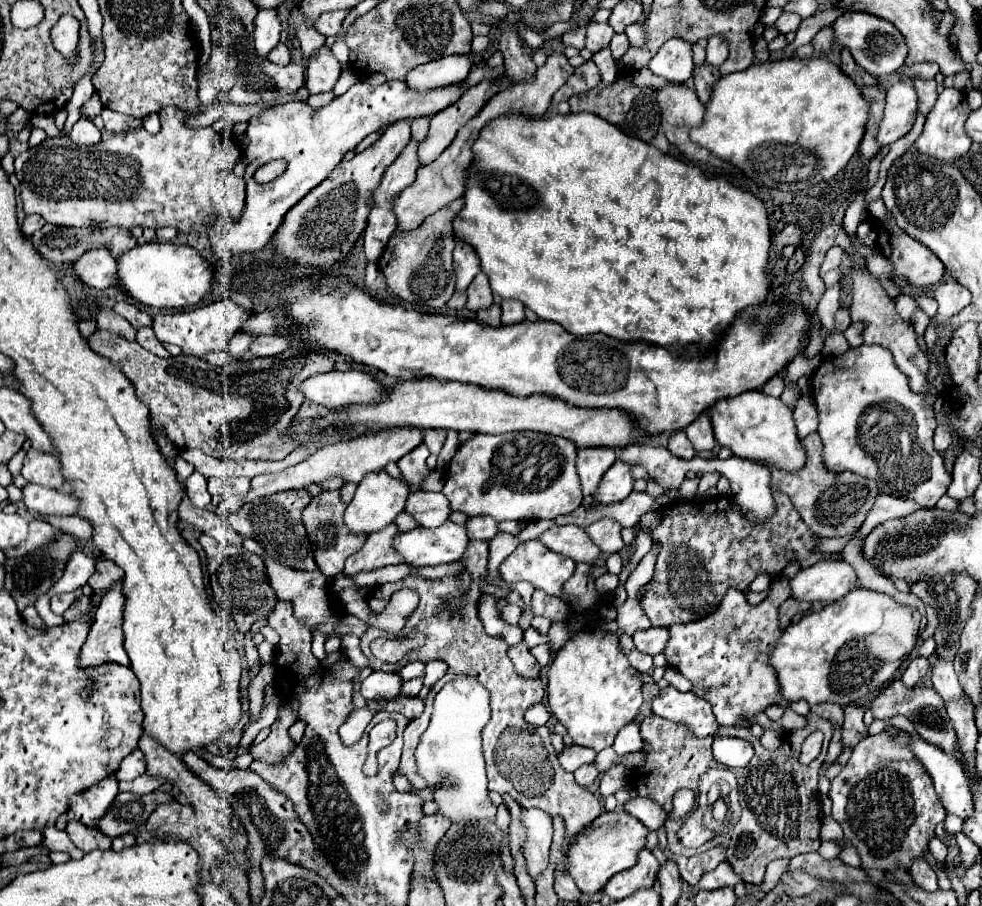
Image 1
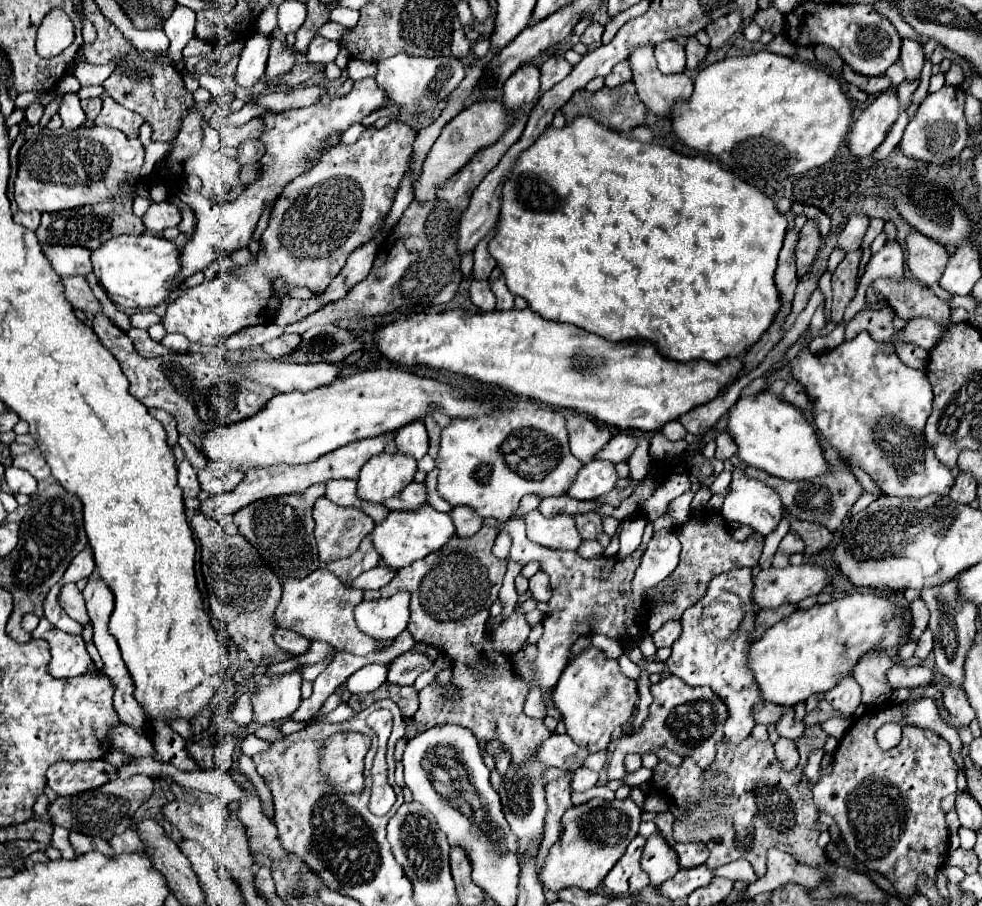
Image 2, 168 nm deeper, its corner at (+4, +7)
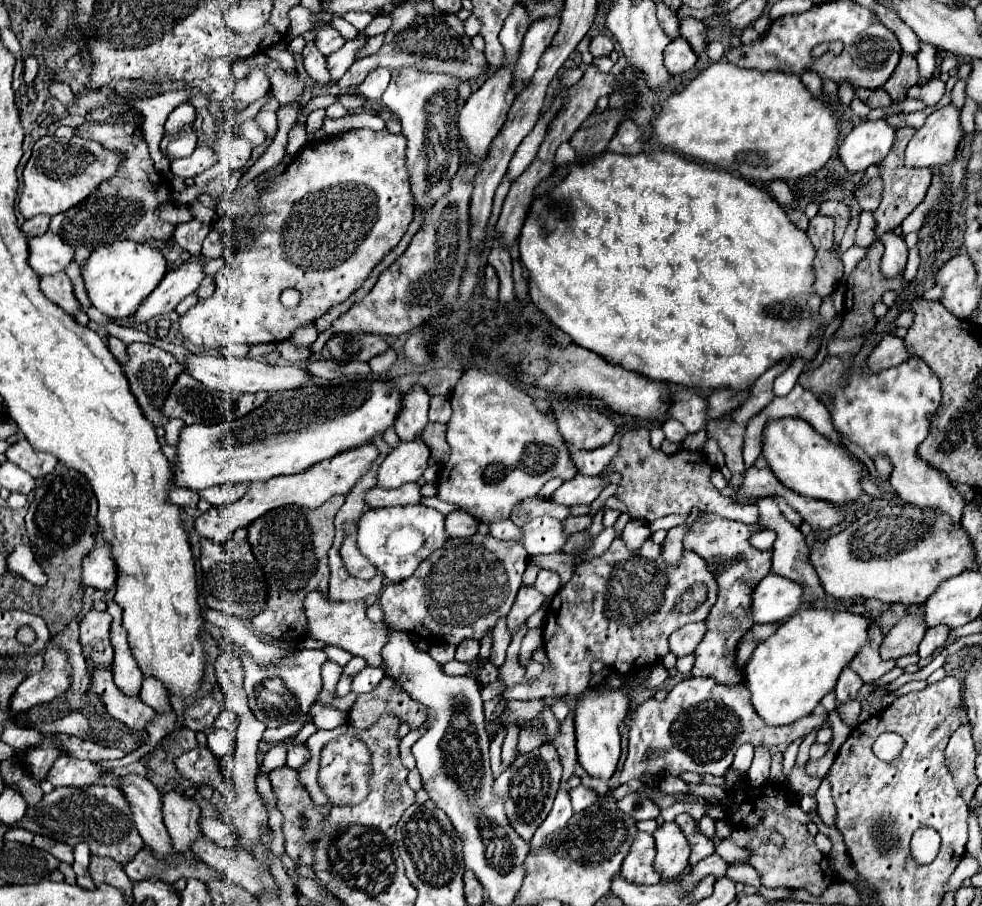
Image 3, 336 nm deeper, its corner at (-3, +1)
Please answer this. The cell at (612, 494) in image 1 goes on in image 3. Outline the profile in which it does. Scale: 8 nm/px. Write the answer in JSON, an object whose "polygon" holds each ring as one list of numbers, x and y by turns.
{"polygon":[[576,475,570,481,564,481,562,487,558,487,554,491,554,495,550,497,556,503,562,505,590,505,594,499,598,499,598,495,602,493,602,489,608,485,608,477,604,475]]}

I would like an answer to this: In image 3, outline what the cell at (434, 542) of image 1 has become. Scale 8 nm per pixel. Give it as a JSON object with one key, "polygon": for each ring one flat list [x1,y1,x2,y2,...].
{"polygon":[[422,503,410,507,370,509,358,521,358,549,390,581,402,581,410,577,416,571,416,567,432,551,440,549,446,541,446,517,440,511,426,507]]}

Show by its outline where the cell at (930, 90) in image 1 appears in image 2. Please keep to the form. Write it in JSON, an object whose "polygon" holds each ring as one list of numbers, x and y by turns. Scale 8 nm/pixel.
{"polygon":[[903,39,901,63,903,63,903,69,905,69,907,81,919,77,921,69,923,69,923,49,921,49,921,43,917,43,913,39]]}

